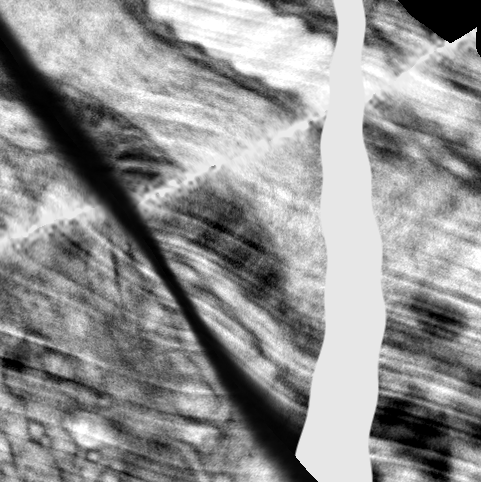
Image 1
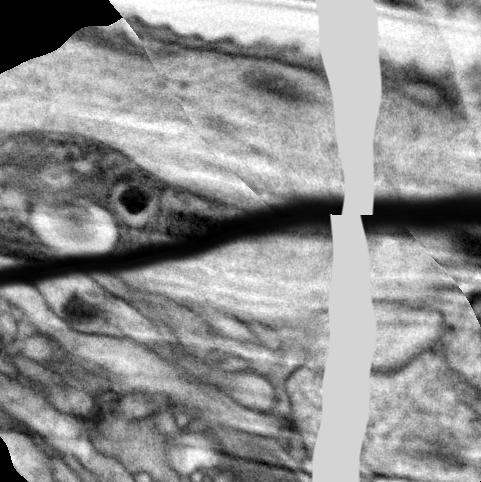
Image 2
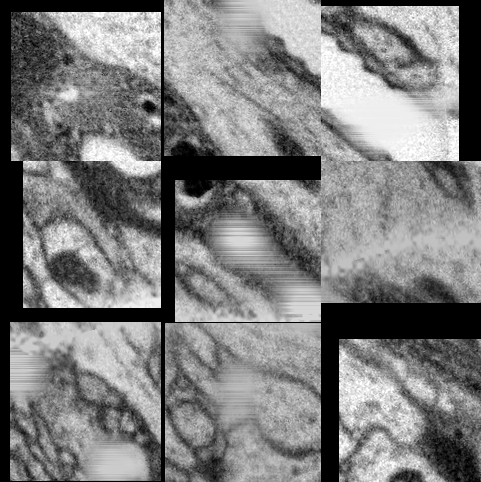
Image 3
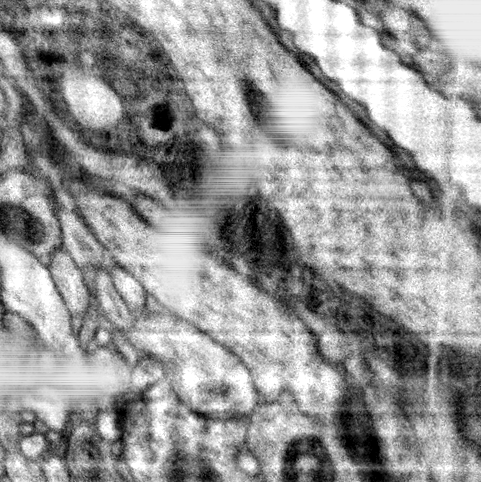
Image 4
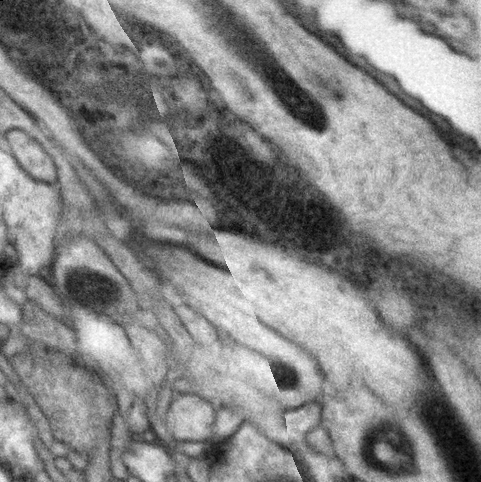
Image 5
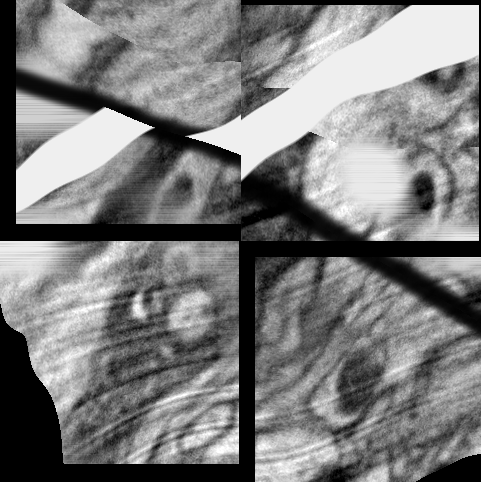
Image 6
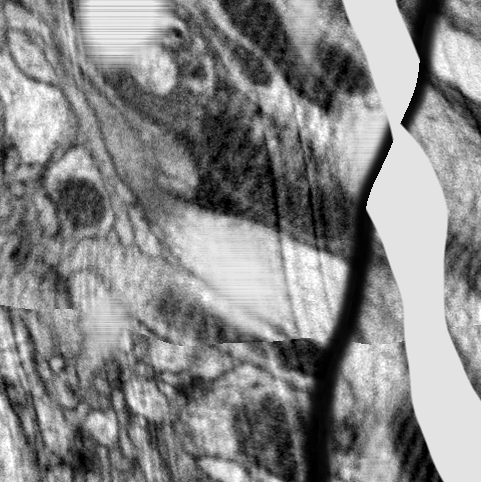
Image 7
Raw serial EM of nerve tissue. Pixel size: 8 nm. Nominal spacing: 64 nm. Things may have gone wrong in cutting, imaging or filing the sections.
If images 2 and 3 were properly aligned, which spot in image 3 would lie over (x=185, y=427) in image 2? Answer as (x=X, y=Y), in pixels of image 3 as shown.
(x=125, y=433)

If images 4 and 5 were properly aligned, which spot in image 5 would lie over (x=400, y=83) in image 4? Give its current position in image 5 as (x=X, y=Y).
(x=425, y=50)

